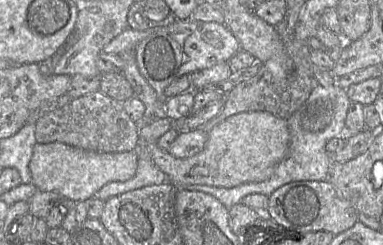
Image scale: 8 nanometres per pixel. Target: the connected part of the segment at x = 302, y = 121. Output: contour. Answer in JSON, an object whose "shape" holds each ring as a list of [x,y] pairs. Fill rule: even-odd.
{"shape":[[[315,84],[308,99],[288,119],[290,143],[286,157],[275,169],[275,175],[269,180],[258,183],[244,183],[232,188],[213,187],[207,185],[188,185],[178,189],[201,191],[212,195],[228,210],[250,194],[270,196],[281,186],[297,181],[324,181],[328,180],[332,168],[331,155],[326,151],[327,142],[338,136],[344,136],[345,119],[350,105],[345,89],[337,84],[325,88]]]}

